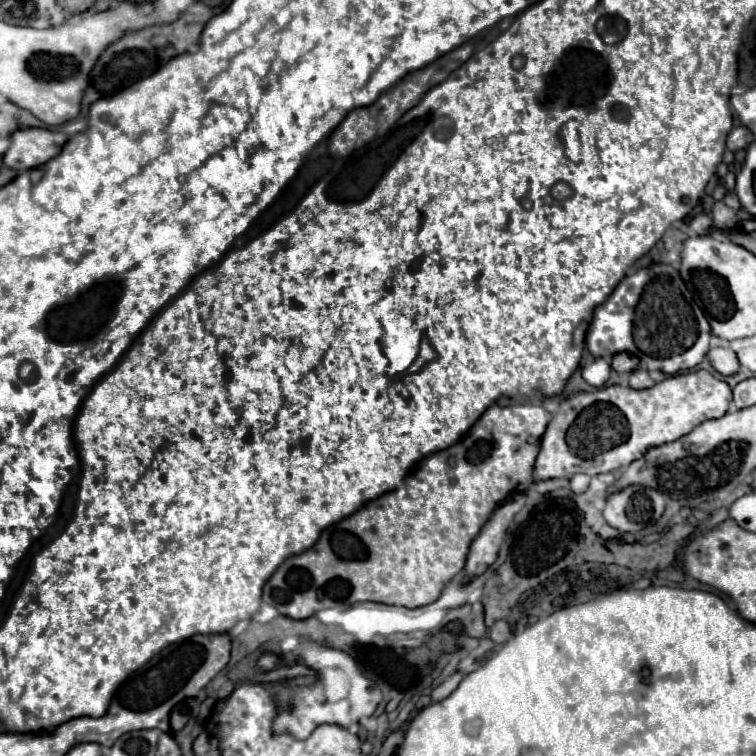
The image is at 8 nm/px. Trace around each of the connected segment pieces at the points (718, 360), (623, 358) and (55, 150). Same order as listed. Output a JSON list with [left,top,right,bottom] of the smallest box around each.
[[708,350,740,376],[612,352,638,372],[4,128,68,170]]

